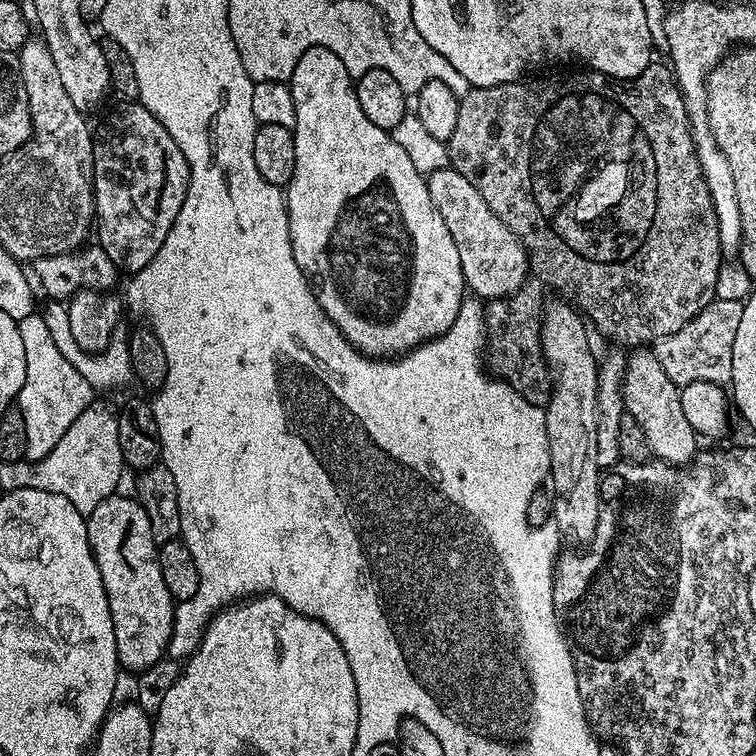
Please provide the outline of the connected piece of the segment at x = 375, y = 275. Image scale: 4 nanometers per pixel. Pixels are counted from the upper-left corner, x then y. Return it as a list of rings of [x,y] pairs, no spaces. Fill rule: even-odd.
[[[311,48],[298,58],[298,66],[294,66],[290,87],[294,94],[294,178],[286,185],[286,203],[288,205],[288,229],[290,230],[290,246],[294,254],[294,262],[298,262],[298,270],[308,279],[312,292],[316,296],[318,306],[342,330],[344,337],[352,343],[352,347],[373,358],[395,358],[405,352],[411,352],[427,340],[441,336],[458,316],[460,303],[466,298],[466,285],[462,278],[462,262],[458,262],[458,246],[454,246],[454,238],[450,238],[450,230],[446,230],[446,222],[442,222],[442,214],[438,214],[438,206],[430,202],[430,190],[426,176],[420,173],[408,154],[392,132],[382,130],[382,126],[374,126],[362,106],[358,106],[358,94],[354,78],[346,70],[342,58],[334,54],[334,50]]]

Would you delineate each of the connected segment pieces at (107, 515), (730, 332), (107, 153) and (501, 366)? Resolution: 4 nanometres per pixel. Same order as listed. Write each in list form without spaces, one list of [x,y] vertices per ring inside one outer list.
[[[114,494],[98,502],[98,506],[87,513],[88,541],[98,562],[98,574],[102,574],[102,586],[106,586],[120,667],[140,674],[143,668],[154,667],[166,656],[176,609],[162,578],[150,518],[146,518],[146,510],[139,500],[131,495],[120,495]]]
[[[713,300],[707,304],[682,330],[657,340],[654,351],[666,378],[674,383],[724,384],[732,383],[732,363],[734,362],[734,338],[738,335],[738,321],[742,318],[743,303],[739,300]]]
[[[124,102],[104,120],[100,132],[95,133],[92,145],[92,198],[94,201],[94,232],[100,235],[98,246],[106,250],[110,262],[116,264],[121,273],[134,274],[146,266],[162,250],[178,210],[188,193],[188,163],[178,150],[178,142],[166,134],[166,126],[150,114],[140,102]]]
[[[519,295],[503,296],[484,304],[484,351],[486,368],[497,380],[503,380],[526,402],[547,406],[552,397],[552,373],[544,361],[540,341],[540,320],[528,312],[528,304]]]

